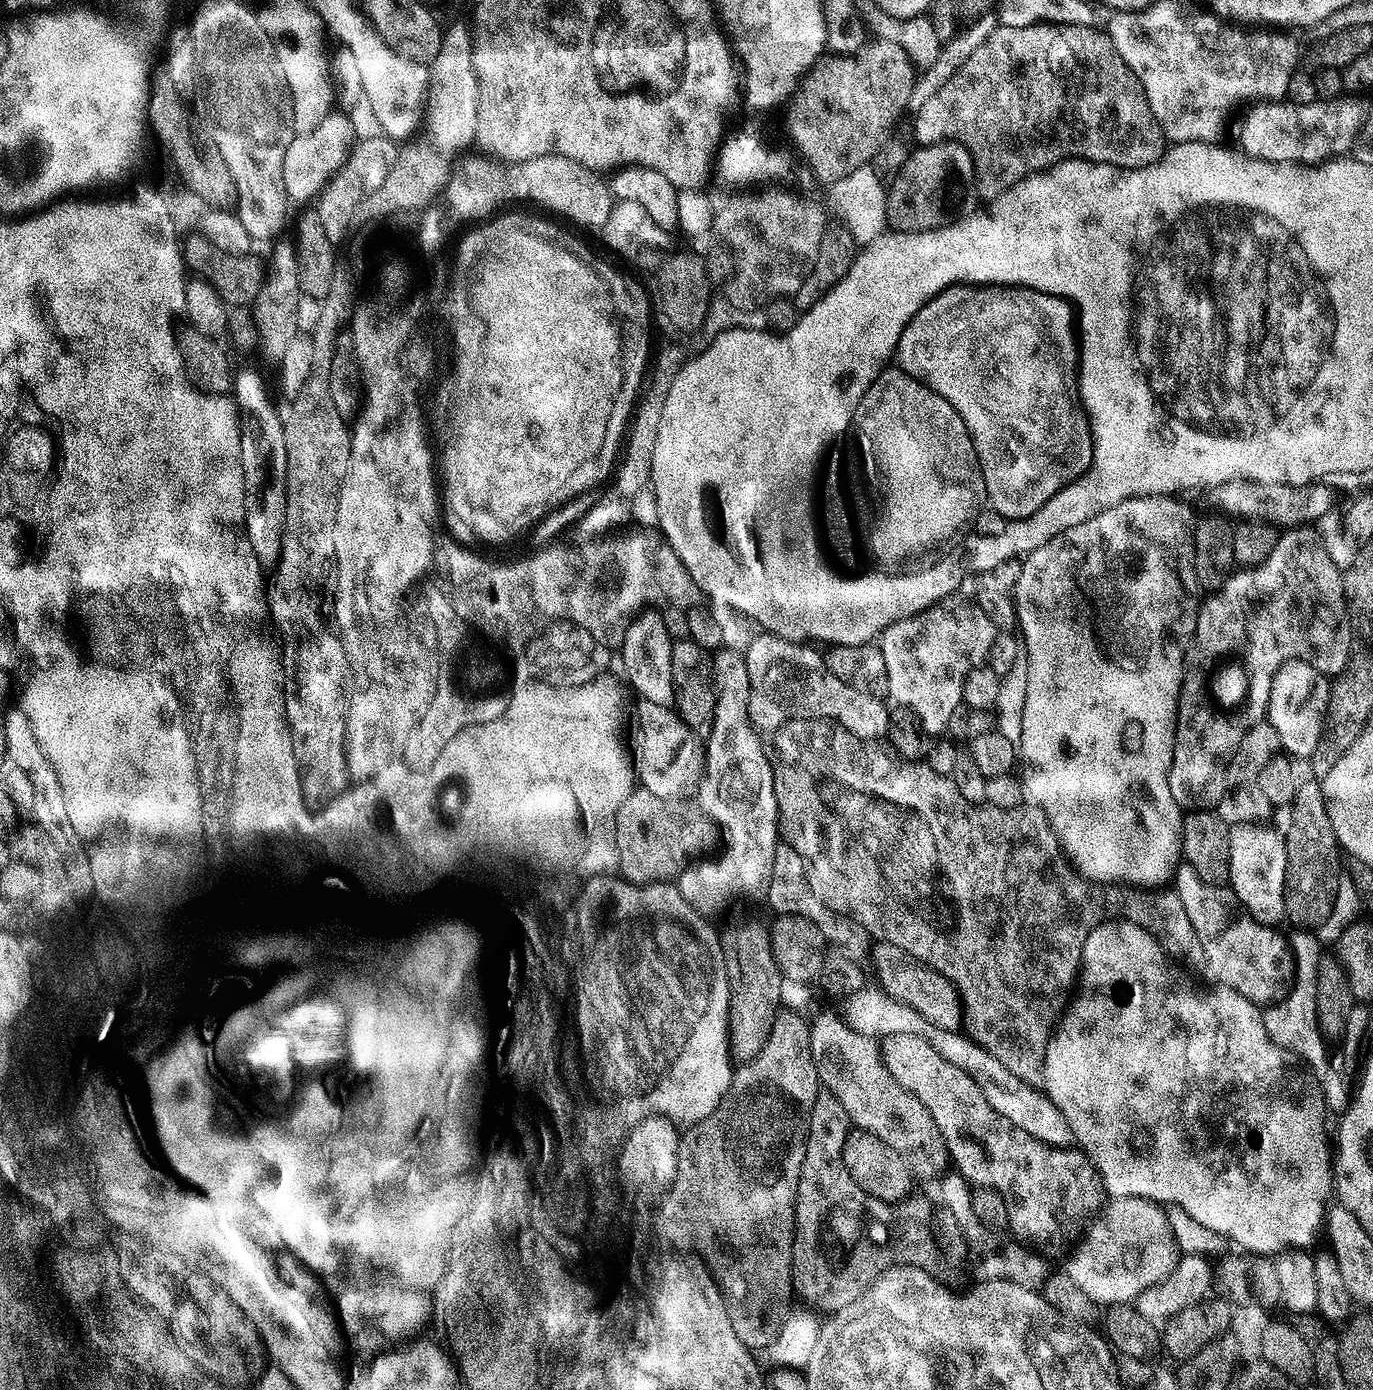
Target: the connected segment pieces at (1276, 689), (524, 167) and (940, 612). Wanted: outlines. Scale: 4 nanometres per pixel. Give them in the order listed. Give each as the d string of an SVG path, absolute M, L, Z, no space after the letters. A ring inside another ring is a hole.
M1287 660L1277 668L1266 685L1267 723L1272 724L1274 730L1278 730L1281 749L1292 758L1311 758L1320 741L1320 735L1324 733L1325 709L1304 708L1316 692L1316 679L1318 673L1312 664L1307 664L1305 660Z
M546 154L538 158L530 158L519 165L520 180L528 191L528 196L536 204L545 208L545 213L553 217L565 216L584 228L603 229L606 218L610 216L610 210L614 203L614 197L609 185L604 184L599 175L591 168L582 166L565 156Z
M960 594L930 605L917 616L894 622L878 637L882 658L886 658L891 703L910 709L929 737L947 733L950 714L962 702L964 676L974 664L972 655L976 648L992 648L997 635L994 622L971 599L963 600Z

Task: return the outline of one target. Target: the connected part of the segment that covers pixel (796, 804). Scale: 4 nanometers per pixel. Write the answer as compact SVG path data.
M798 718L787 720L785 724L778 726L770 736L770 756L774 794L780 815L778 832L783 843L798 850L798 854L803 858L808 867L810 890L814 890L818 902L830 906L830 910L834 910L839 916L847 916L867 935L869 932L874 938L873 941L898 946L898 950L910 954L915 960L928 965L955 984L957 992L962 997L967 1035L971 1036L978 1046L994 1054L994 1058L998 1058L998 1062L1002 1062L1002 1066L1006 1066L1010 1074L1022 1078L1022 1082L1039 1085L1044 1079L1048 1043L1060 1017L1069 1007L1074 985L1080 975L1082 950L1094 926L1105 924L1108 920L1125 920L1146 930L1146 934L1150 934L1160 943L1169 960L1177 965L1185 964L1188 968L1198 968L1198 970L1204 968L1202 942L1198 942L1198 933L1195 932L1186 914L1186 906L1182 906L1182 898L1176 891L1138 888L1126 884L1098 884L1084 879L1068 863L1044 811L1031 802L1013 808L974 804L963 796L958 786L954 786L951 776L943 776L930 770L926 762L902 760L889 751L883 743L858 738L836 721L823 718Z

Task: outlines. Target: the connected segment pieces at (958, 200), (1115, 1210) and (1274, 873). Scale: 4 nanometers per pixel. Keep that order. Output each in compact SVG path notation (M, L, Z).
M952 140L917 147L900 173L887 185L886 195L889 229L898 232L933 232L957 223L978 204L970 150Z
M1118 1196L1105 1203L1100 1215L1088 1225L1080 1243L1067 1260L1068 1277L1094 1302L1101 1306L1132 1304L1142 1290L1162 1282L1172 1273L1178 1261L1178 1247L1167 1211L1161 1205L1147 1200L1145 1196Z
M1264 822L1241 823L1231 825L1228 829L1230 838L1230 878L1228 884L1232 893L1240 899L1240 905L1256 919L1259 924L1279 925L1284 915L1284 883L1286 882L1286 846L1283 835Z

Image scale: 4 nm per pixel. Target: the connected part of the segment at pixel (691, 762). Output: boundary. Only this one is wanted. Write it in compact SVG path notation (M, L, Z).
M640 700L640 764L638 760L638 780L650 794L673 802L687 801L687 796L695 797L700 791L704 777L706 744L696 736L680 717L675 707Z

